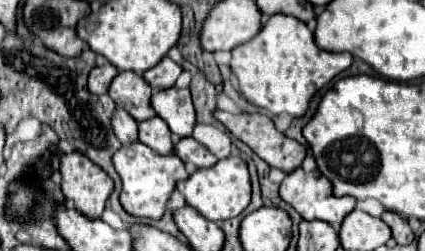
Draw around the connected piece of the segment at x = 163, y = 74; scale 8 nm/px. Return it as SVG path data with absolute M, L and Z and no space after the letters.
M164 57L156 67L146 71L142 77L146 79L146 83L152 89L166 89L176 83L180 73L182 73L182 67L178 63L174 63L170 57Z

